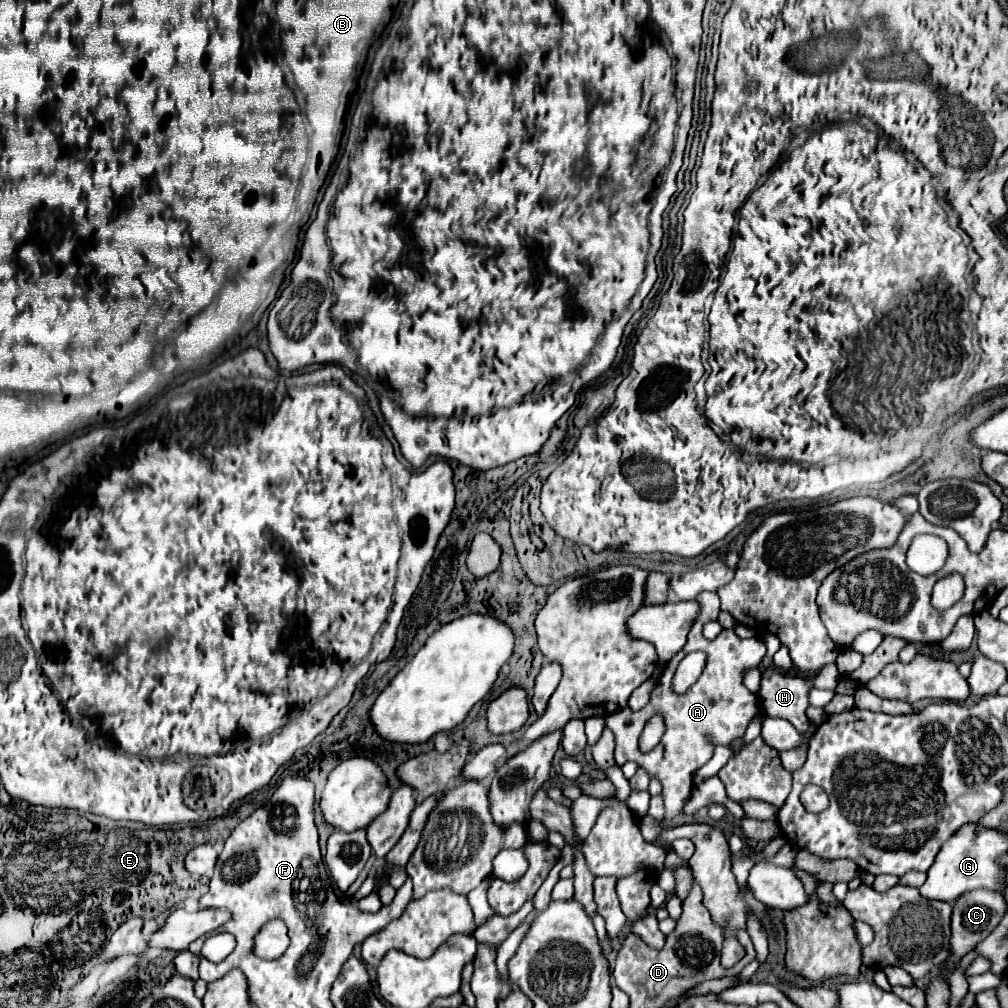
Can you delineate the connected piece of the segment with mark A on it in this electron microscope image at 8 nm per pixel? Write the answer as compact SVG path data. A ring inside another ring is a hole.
M704 592L696 598L696 602L700 602L702 610L700 610L700 616L696 618L696 622L692 624L688 642L664 668L656 688L650 694L648 706L644 706L638 712L632 712L628 708L628 710L614 712L612 716L606 716L606 726L612 730L614 740L616 740L616 754L614 754L616 764L622 766L624 762L634 760L638 766L646 768L650 772L650 776L658 776L662 780L662 784L664 784L662 796L664 796L664 810L666 810L664 822L670 822L672 818L682 814L682 808L686 806L686 800L692 794L694 772L698 768L702 768L712 758L714 746L718 746L718 744L728 746L734 738L744 736L748 722L760 712L760 708L758 708L760 702L750 690L746 690L746 686L742 684L742 676L748 668L754 668L762 662L762 658L766 656L766 644L760 638L740 640L730 630L720 632L714 640L706 640L702 636L702 626L706 622L718 618L720 600L718 600L716 592L714 594ZM694 650L706 652L706 666L704 666L700 678L690 686L690 690L686 694L676 694L672 690L672 678L674 678L676 666L686 654L694 652ZM654 714L660 714L664 718L666 732L664 732L660 744L654 748L654 752L642 754L638 750L638 736L640 736L644 724Z

